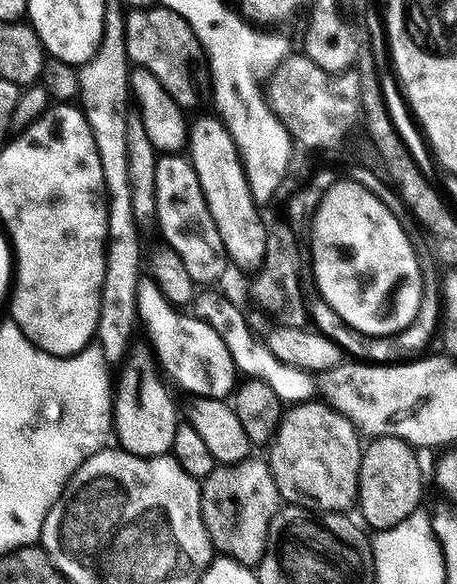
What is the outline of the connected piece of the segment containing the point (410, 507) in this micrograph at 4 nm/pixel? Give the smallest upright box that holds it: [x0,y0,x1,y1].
[358,436,424,530]

